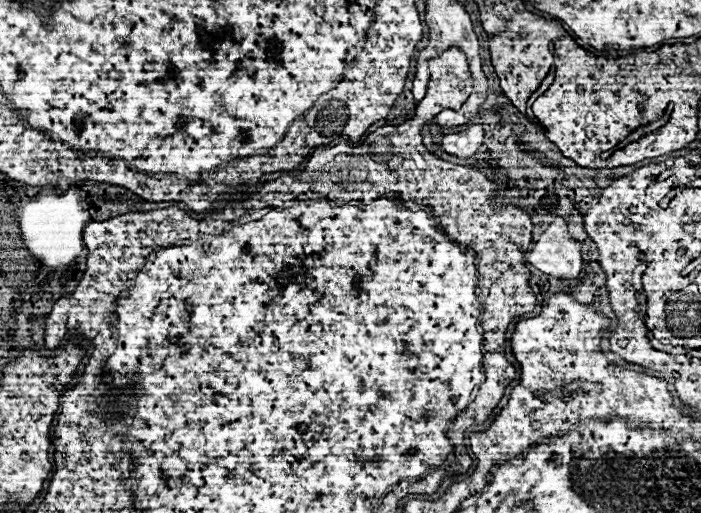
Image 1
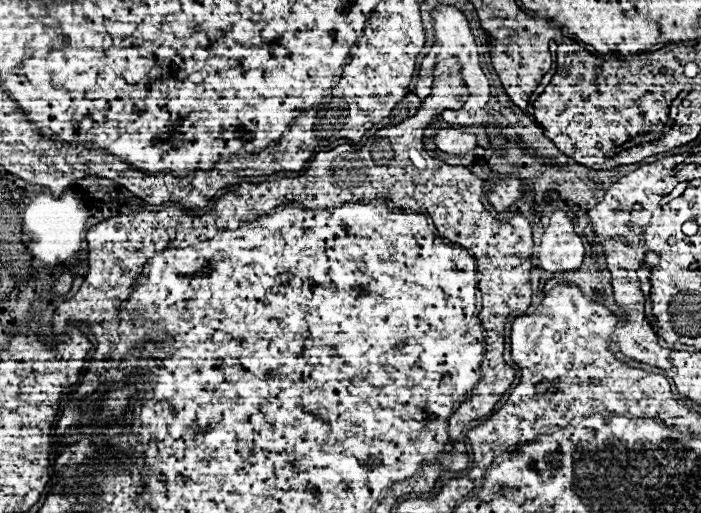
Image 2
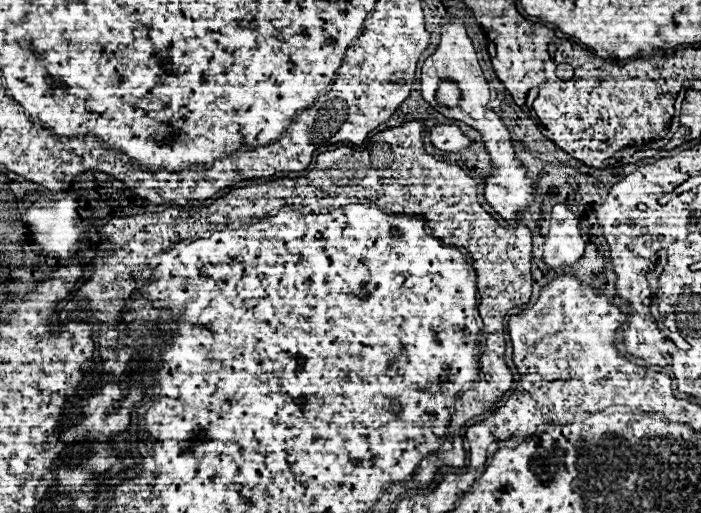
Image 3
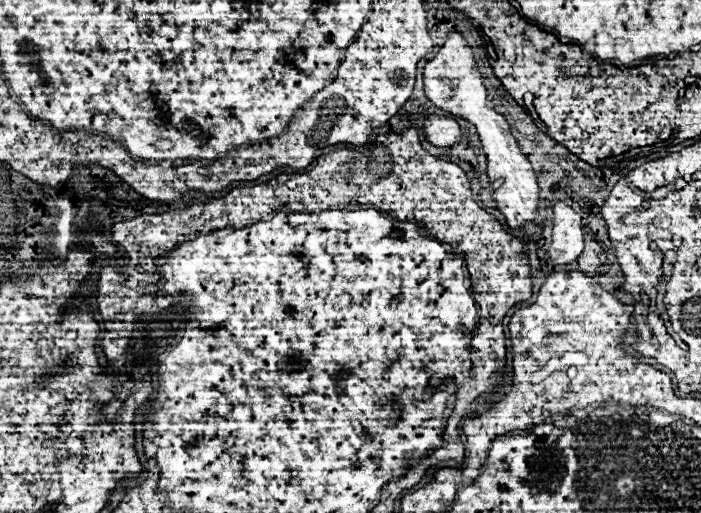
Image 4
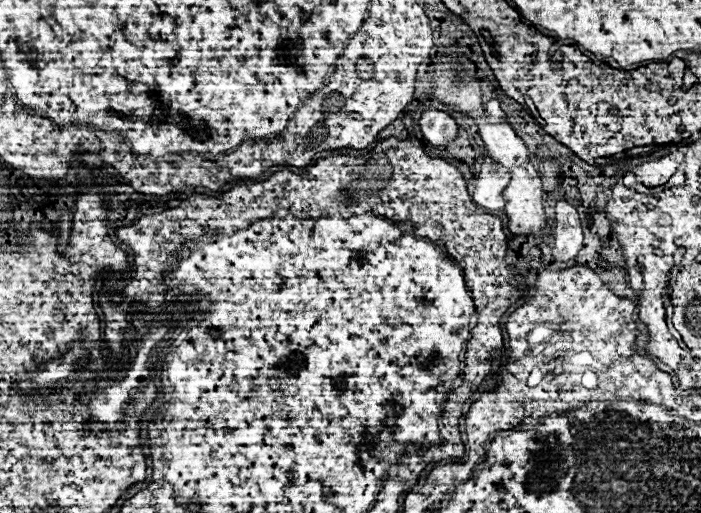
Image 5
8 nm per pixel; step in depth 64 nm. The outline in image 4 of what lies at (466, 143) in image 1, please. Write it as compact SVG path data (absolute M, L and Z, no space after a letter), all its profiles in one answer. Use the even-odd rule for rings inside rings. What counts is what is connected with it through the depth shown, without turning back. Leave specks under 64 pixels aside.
M430 114L424 118L424 134L430 144L446 148L460 140L460 126L452 118Z

